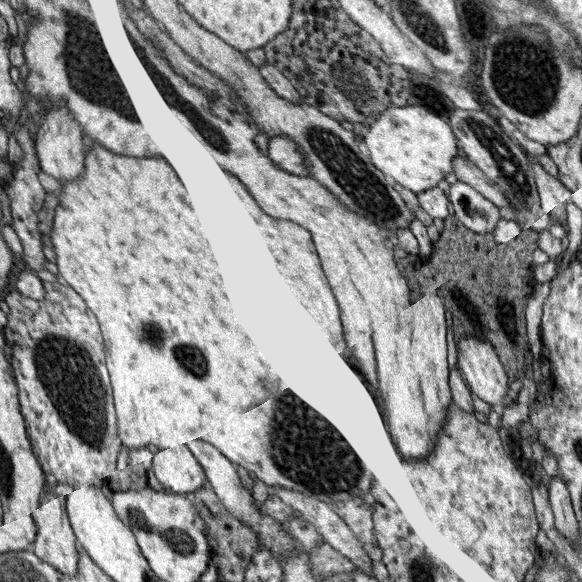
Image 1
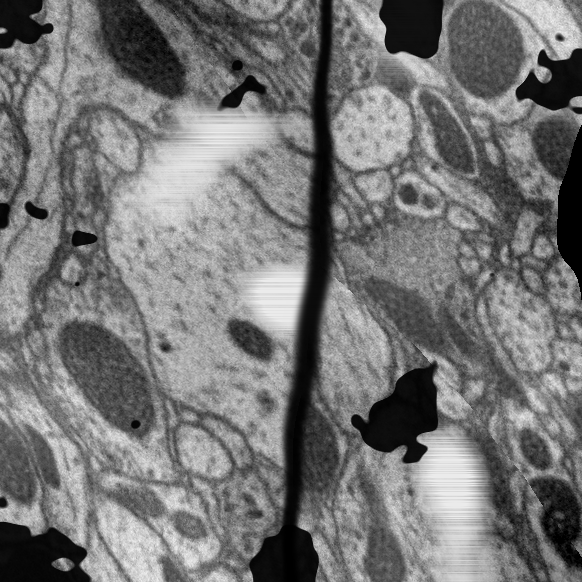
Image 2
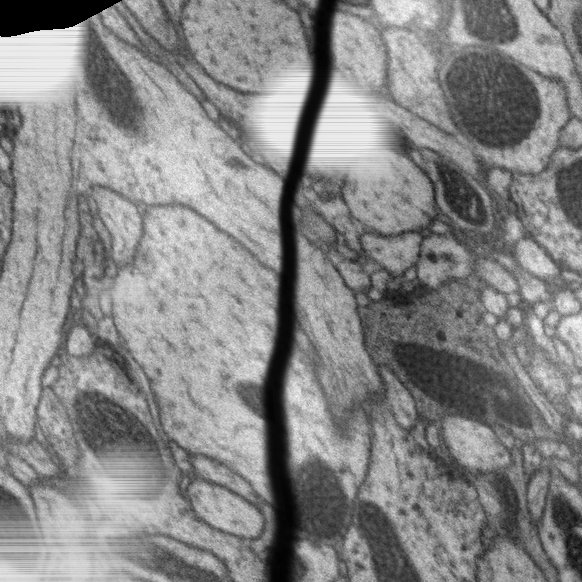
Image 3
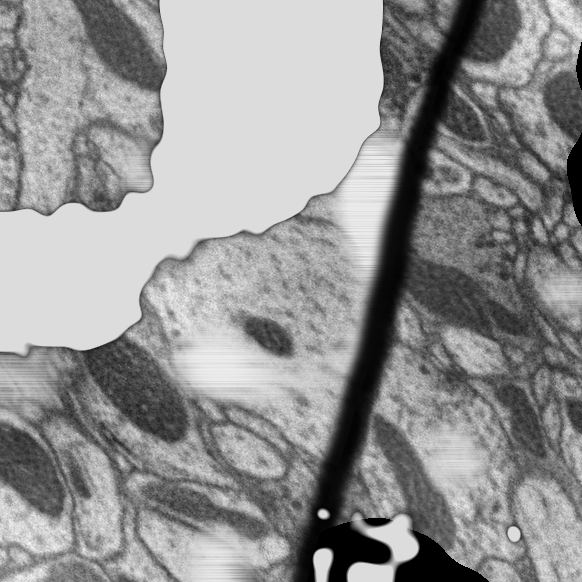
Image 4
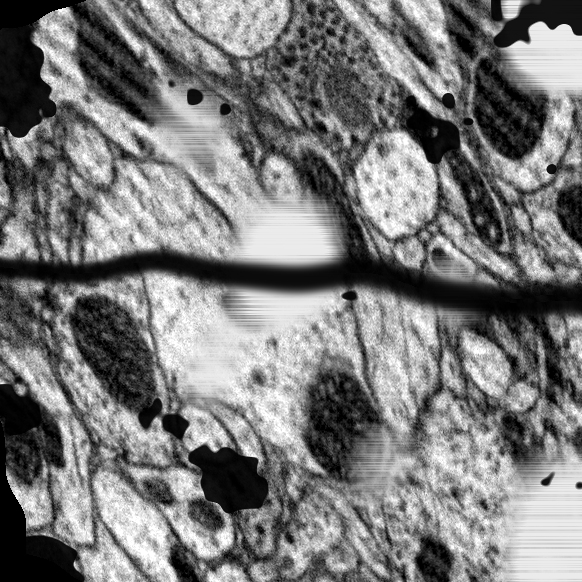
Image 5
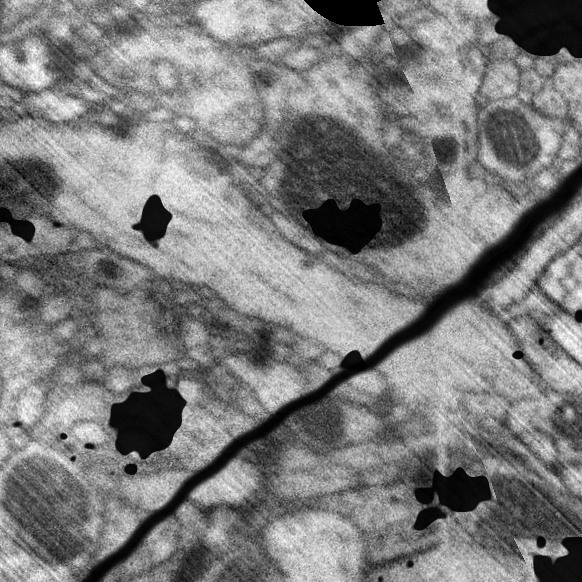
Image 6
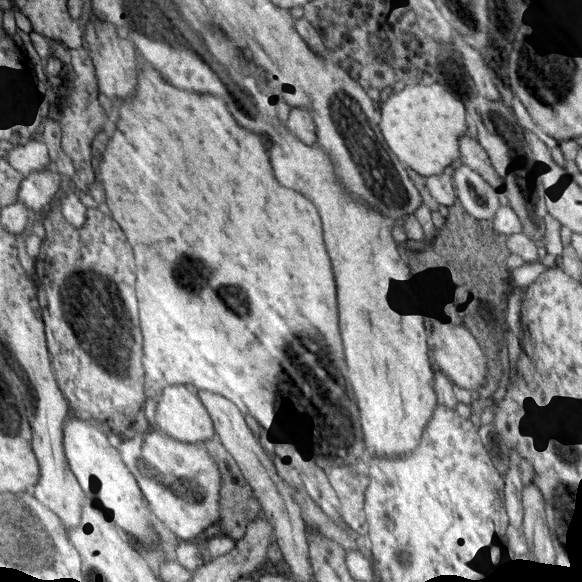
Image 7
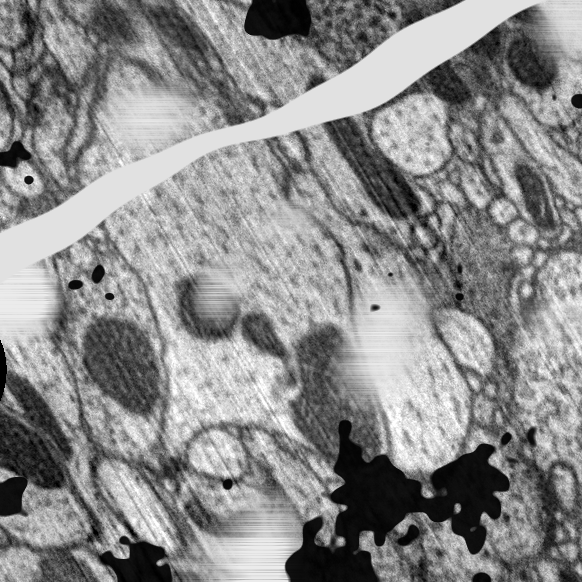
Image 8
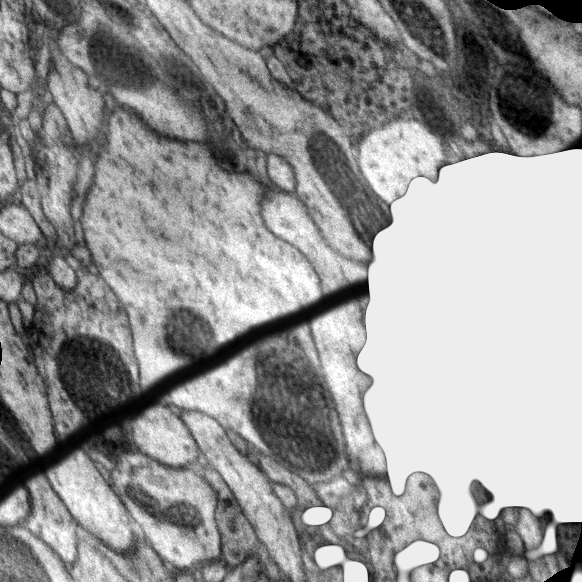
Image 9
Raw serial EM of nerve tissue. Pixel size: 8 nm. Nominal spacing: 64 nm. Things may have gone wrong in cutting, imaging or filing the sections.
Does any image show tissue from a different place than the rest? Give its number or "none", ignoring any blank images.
6

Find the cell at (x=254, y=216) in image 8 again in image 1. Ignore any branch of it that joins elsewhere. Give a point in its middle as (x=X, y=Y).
(x=135, y=250)

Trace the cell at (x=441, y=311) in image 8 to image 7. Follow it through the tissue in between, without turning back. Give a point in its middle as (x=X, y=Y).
(x=456, y=352)

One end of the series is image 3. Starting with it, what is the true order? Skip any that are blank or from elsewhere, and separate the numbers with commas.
3, 4, 2, 5, 1, 7, 9, 8

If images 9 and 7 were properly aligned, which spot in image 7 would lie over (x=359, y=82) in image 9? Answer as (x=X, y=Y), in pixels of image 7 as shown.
(x=383, y=43)

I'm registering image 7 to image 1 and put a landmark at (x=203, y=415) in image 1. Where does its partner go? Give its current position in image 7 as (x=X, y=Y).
(x=246, y=356)

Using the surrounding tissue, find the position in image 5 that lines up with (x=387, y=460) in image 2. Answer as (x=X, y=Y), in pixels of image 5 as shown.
(x=437, y=450)

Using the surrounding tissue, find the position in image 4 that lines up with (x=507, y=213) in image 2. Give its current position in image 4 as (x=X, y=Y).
(x=530, y=182)

